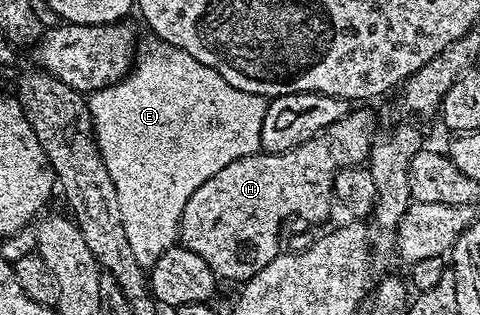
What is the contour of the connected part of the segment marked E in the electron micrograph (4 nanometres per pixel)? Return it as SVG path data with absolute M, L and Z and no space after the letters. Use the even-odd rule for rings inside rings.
M159 39L151 43L153 45L145 53L143 50L139 54L138 64L127 77L122 78L116 85L107 85L104 89L96 90L87 98L88 110L92 116L92 131L96 135L96 146L100 148L100 154L106 163L106 171L110 171L114 191L118 191L118 207L122 211L122 223L126 227L126 243L130 243L130 248L134 250L134 259L138 259L138 263L145 267L152 266L165 251L177 244L182 211L190 195L194 195L194 191L198 191L198 187L202 187L206 179L218 175L218 171L222 171L222 167L228 166L229 163L234 163L234 159L242 159L252 153L261 152L262 119L266 119L268 110L268 101L265 98L250 91L238 91L238 87L230 87L230 83L226 83L226 79L222 79L218 71L198 63L198 59L194 59L186 51L166 45Z

